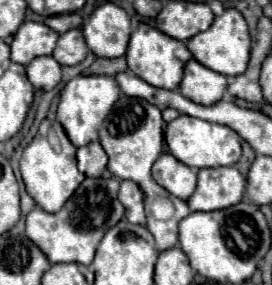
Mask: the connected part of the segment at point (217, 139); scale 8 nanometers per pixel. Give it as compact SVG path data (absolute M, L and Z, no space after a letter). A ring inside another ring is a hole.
M178 116L166 126L164 132L168 150L174 158L178 158L182 164L190 168L222 168L222 166L232 166L240 160L242 156L242 146L240 146L240 136L222 124L206 122L200 118L192 116Z

